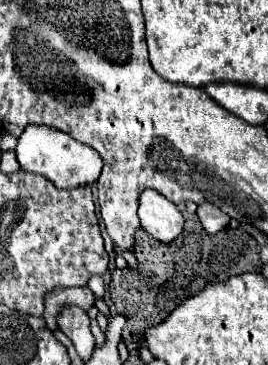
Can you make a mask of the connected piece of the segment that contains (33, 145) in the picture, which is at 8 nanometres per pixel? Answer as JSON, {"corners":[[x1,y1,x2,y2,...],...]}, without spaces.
{"corners":[[28,125,24,129,16,145,16,159,20,163,20,169,40,173,60,189,92,185,102,171,102,157,92,147,48,125]]}

